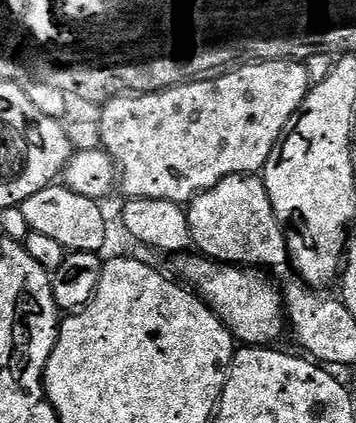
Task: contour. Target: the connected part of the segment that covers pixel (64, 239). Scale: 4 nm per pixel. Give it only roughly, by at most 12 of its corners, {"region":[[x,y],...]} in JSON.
{"region":[[51,185],[20,204],[32,231],[65,252],[103,252],[97,200]]}

